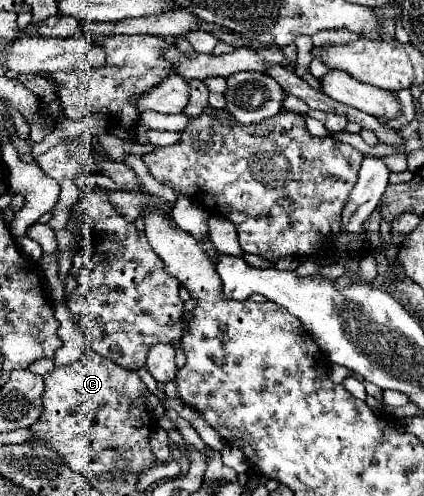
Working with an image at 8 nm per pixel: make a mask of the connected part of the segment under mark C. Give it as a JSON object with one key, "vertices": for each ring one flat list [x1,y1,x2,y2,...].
{"vertices":[[87,350,81,358,71,364,55,366,49,374,45,374,45,396,43,396,43,412,41,418,29,428,31,434,47,444,51,450,63,458,63,462,73,470,87,478,119,478,121,474,141,474,151,468,157,460,151,452,151,432,157,426,153,414,149,414,145,404,147,386,133,370,123,370,109,358,101,358,95,350]]}

